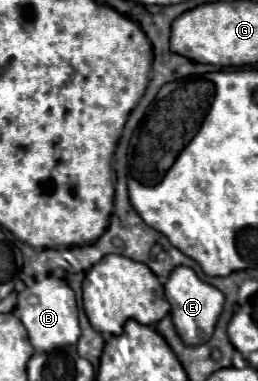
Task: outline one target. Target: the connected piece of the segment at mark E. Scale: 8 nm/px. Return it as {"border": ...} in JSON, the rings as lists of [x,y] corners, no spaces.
{"border":[[[182,265],[170,273],[170,279],[164,285],[164,291],[166,291],[166,299],[172,307],[170,315],[172,315],[172,323],[176,327],[176,333],[180,335],[180,339],[184,339],[184,343],[188,343],[188,345],[206,343],[212,337],[216,321],[222,313],[222,305],[224,305],[222,291],[200,281],[198,275],[190,267],[182,267]]]}

